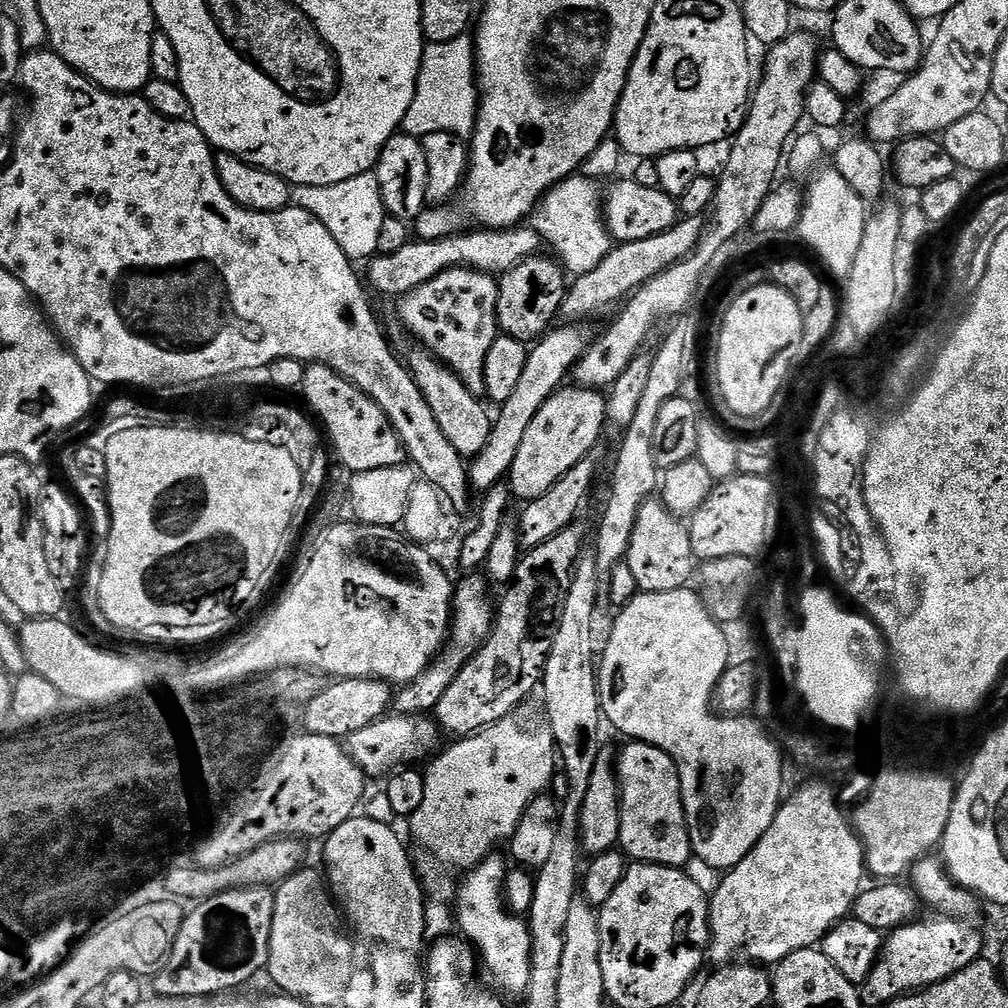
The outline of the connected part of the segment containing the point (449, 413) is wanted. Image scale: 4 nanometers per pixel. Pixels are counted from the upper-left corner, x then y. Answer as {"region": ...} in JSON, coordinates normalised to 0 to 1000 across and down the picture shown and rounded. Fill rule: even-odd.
{"region":[[[409,343],[403,356],[403,364],[411,375],[415,387],[421,392],[423,403],[427,403],[427,411],[431,411],[431,419],[438,425],[438,431],[446,438],[446,442],[454,446],[454,450],[461,454],[472,452],[482,442],[482,435],[488,430],[489,414],[484,413],[482,406],[476,402],[477,394],[465,388],[460,380],[438,361],[424,345]]]}

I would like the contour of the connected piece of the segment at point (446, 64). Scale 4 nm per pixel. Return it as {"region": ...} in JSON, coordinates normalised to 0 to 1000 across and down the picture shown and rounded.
{"region":[[[461,34],[446,42],[425,44],[413,78],[411,99],[403,109],[400,130],[406,135],[445,131],[457,137],[467,136],[472,127],[472,109],[476,105],[472,82],[472,45],[467,35]]]}

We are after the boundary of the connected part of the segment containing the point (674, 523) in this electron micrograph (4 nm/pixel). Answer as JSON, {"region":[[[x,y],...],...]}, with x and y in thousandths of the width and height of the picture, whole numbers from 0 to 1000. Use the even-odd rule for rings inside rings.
{"region":[[[648,494],[633,506],[629,528],[625,530],[625,542],[621,558],[629,569],[629,577],[635,587],[664,587],[680,582],[688,571],[688,553],[685,542],[685,530],[671,512],[654,495]]]}

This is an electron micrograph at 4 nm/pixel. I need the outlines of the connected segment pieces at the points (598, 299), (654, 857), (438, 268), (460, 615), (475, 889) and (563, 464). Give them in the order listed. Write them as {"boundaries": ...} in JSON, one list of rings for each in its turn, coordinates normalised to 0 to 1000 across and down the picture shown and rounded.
{"boundaries":[[[[680,214],[672,217],[671,223],[665,228],[649,232],[649,236],[637,236],[637,240],[611,242],[603,249],[601,256],[597,256],[597,260],[593,260],[593,264],[585,268],[585,272],[572,274],[563,283],[556,313],[563,319],[575,319],[578,318],[578,313],[599,310],[606,302],[611,302],[616,297],[615,302],[638,282],[657,272],[665,264],[675,262],[685,251],[689,250],[698,234],[699,225],[698,214]]],[[[623,736],[620,739],[609,754],[611,776],[615,780],[614,844],[627,855],[678,862],[688,846],[671,758],[665,748],[648,738]]],[[[513,224],[503,228],[468,229],[472,230],[466,231],[465,234],[459,234],[459,232],[443,234],[440,238],[414,237],[412,240],[403,241],[397,248],[392,248],[390,251],[381,254],[376,252],[370,254],[363,262],[363,266],[365,266],[365,278],[363,274],[364,285],[368,289],[370,286],[371,289],[378,290],[381,294],[396,296],[402,294],[407,288],[419,284],[419,280],[427,280],[427,276],[438,272],[444,266],[472,266],[476,270],[499,272],[505,270],[511,262],[518,260],[523,254],[533,253],[538,246],[536,233],[527,224]]],[[[464,569],[460,572],[462,572],[461,575],[457,579],[453,578],[448,588],[446,633],[440,636],[440,642],[438,643],[433,654],[425,660],[425,664],[406,679],[400,680],[390,689],[387,702],[394,710],[428,707],[433,701],[435,692],[438,692],[438,688],[446,681],[446,677],[450,677],[450,673],[458,669],[458,661],[462,661],[462,657],[466,657],[466,653],[470,653],[477,641],[484,636],[490,614],[490,595],[484,592],[485,580],[481,572],[476,569]]],[[[485,847],[477,857],[467,862],[452,885],[450,917],[454,925],[456,921],[455,928],[467,938],[478,956],[480,951],[485,966],[502,983],[520,986],[526,972],[524,918],[515,908],[505,905],[500,896],[498,878],[501,868],[502,860],[492,847]]],[[[557,384],[530,411],[530,419],[526,419],[526,427],[522,427],[522,435],[518,435],[518,442],[510,450],[502,476],[513,497],[523,498],[542,490],[562,466],[573,462],[596,439],[595,428],[601,425],[603,412],[600,394],[590,385],[563,384]]]]}

